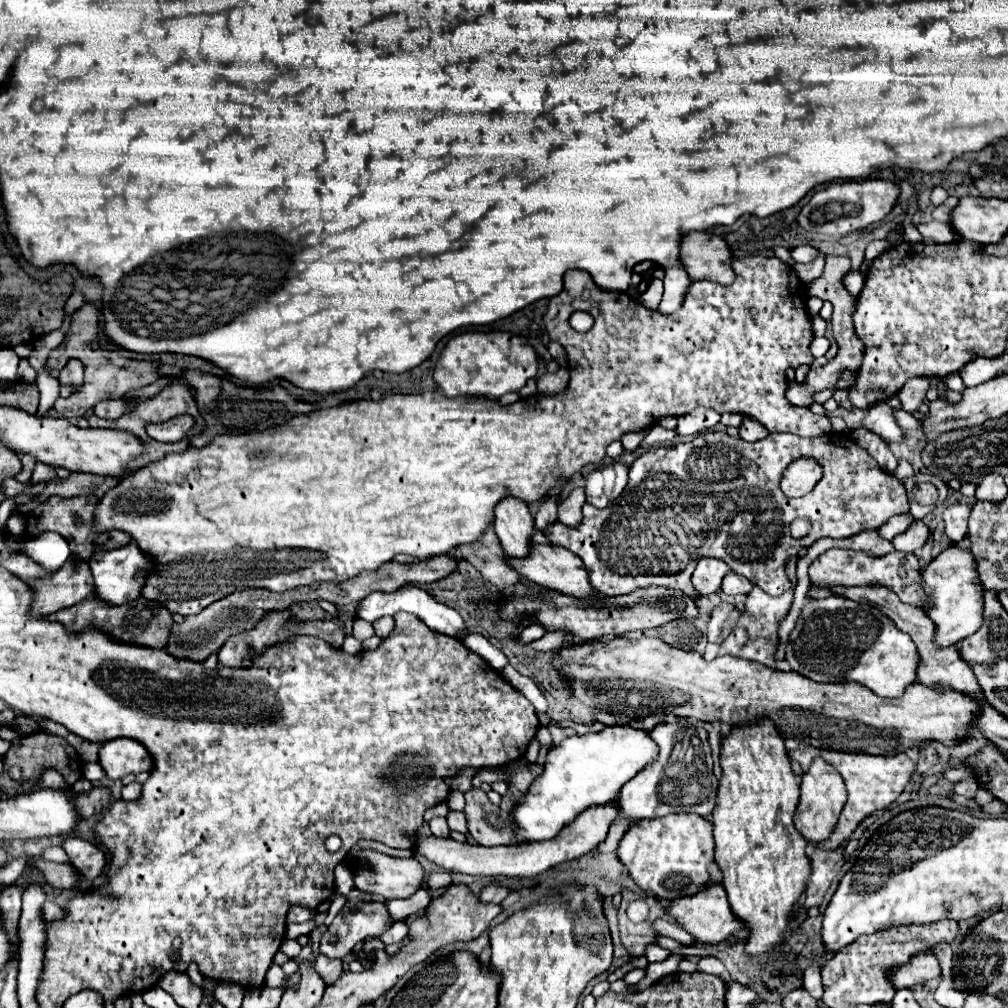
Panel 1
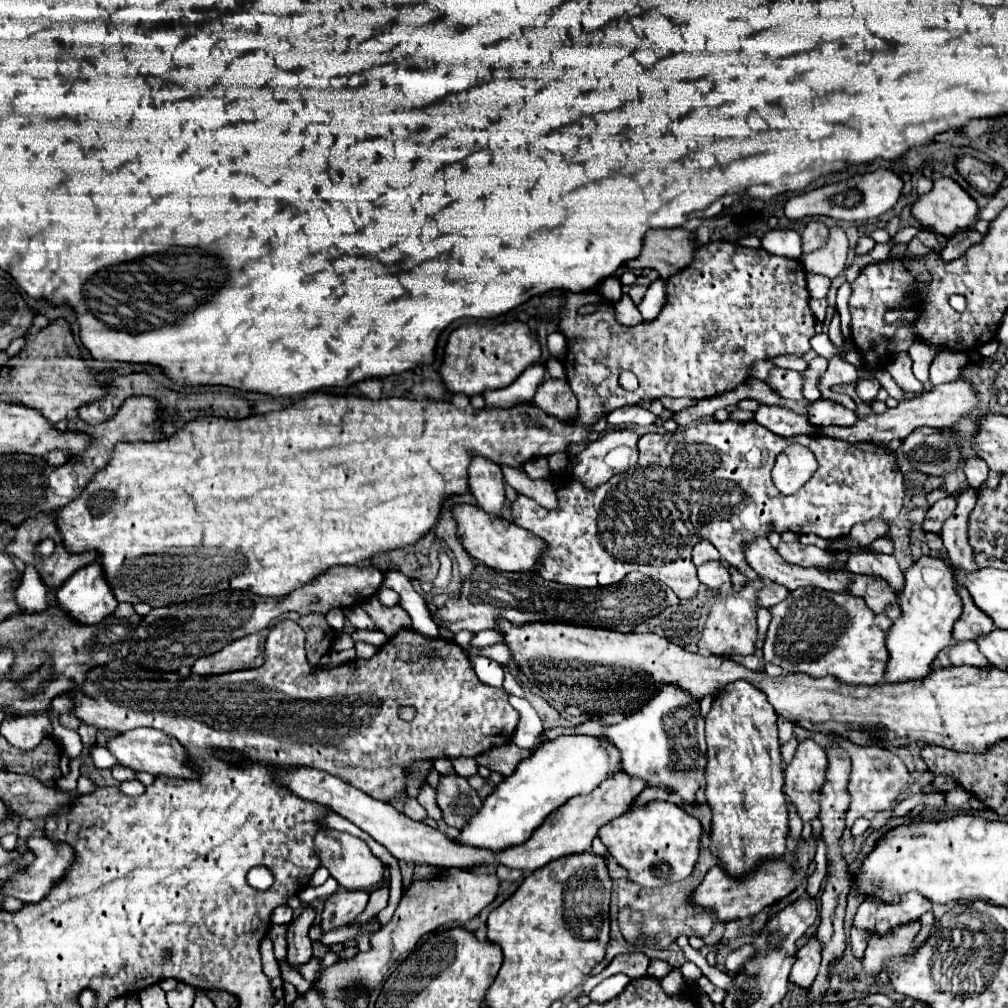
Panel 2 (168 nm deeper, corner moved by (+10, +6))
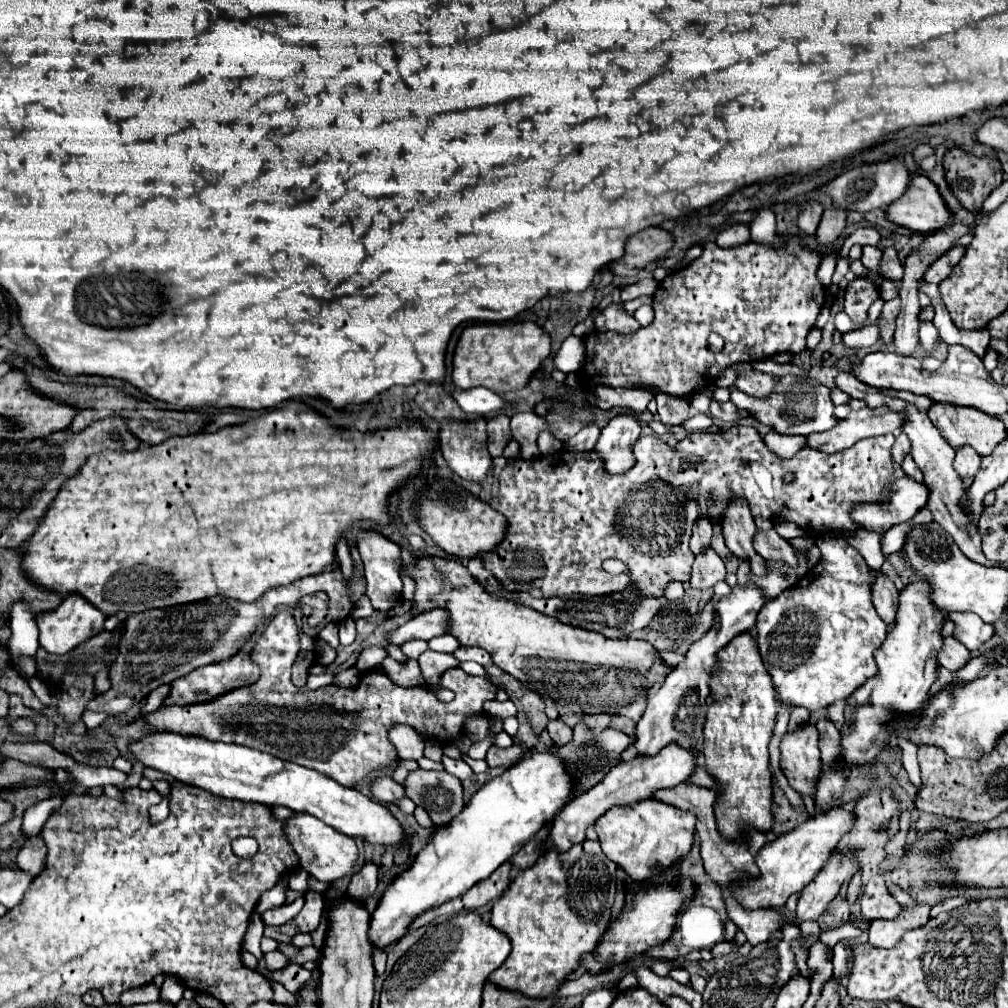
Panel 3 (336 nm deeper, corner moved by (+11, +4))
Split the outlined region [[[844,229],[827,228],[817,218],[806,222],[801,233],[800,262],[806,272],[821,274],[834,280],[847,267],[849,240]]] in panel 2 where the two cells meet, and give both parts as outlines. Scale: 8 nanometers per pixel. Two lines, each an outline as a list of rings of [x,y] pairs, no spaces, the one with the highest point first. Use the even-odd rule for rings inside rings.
[[[817,218],[806,222],[805,228],[801,233],[802,253],[812,253],[815,250],[822,249],[826,246],[829,239],[829,228],[824,222],[820,222]]]
[[[840,227],[829,228],[829,239],[826,246],[800,256],[800,262],[806,272],[821,274],[834,280],[840,276],[847,267],[847,254],[849,253],[849,240],[844,229]]]

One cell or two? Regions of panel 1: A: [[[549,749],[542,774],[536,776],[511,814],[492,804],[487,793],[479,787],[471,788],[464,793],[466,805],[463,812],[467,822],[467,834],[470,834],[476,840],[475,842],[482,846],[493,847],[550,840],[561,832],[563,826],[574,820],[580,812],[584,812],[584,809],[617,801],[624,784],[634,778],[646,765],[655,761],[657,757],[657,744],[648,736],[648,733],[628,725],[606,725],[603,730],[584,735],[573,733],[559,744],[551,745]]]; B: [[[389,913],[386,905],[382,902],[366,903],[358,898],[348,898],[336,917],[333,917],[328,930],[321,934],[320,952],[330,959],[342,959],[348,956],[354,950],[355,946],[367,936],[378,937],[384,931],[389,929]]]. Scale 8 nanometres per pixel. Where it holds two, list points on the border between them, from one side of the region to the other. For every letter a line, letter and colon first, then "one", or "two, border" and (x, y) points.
A: two, border (511, 814), (510, 819), (514, 825), (512, 828), (513, 836), (517, 842)
B: one

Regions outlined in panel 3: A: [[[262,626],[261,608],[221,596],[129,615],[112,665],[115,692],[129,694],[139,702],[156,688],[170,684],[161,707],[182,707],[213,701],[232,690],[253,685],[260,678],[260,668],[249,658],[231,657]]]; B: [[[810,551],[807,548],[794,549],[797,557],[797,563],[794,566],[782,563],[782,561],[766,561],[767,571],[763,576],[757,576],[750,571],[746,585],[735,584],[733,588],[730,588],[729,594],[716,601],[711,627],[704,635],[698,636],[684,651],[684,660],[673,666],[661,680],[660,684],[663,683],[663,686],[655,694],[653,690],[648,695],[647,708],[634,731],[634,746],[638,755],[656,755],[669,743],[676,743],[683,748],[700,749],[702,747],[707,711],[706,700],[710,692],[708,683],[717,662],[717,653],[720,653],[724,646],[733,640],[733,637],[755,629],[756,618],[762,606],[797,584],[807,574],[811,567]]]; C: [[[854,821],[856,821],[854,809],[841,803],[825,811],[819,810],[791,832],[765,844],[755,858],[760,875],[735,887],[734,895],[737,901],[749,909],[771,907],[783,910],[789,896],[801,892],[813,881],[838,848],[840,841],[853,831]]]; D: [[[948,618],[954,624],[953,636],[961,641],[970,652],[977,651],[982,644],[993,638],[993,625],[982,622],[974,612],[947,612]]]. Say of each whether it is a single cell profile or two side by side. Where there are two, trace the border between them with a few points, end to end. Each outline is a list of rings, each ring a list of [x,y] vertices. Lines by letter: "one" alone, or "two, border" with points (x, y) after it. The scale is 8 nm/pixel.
A: two, border (231, 658), (207, 665), (200, 665), (169, 683)
B: one
C: one
D: one

